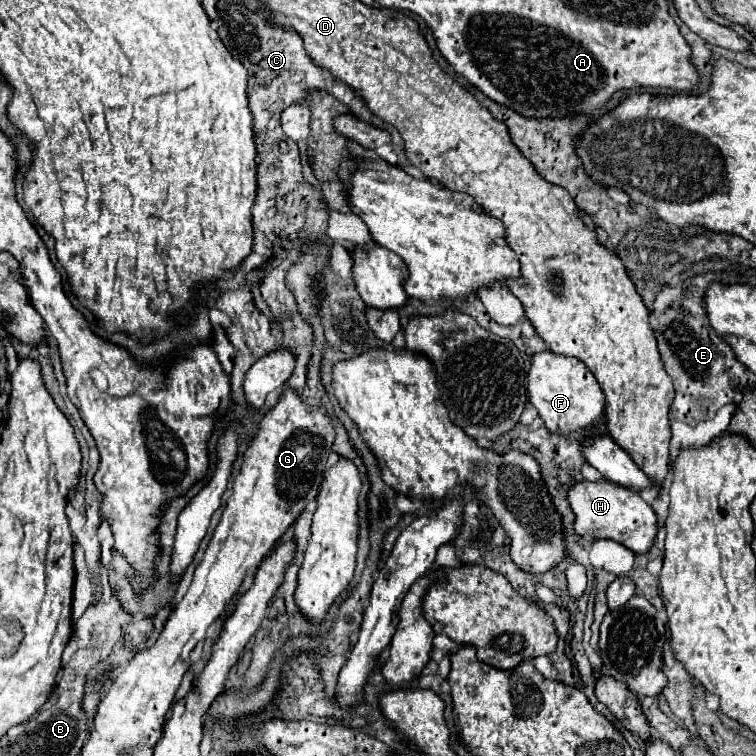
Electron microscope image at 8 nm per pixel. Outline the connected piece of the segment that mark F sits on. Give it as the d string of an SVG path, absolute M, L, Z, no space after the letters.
M539 352L531 360L529 370L529 402L537 408L545 426L553 434L573 434L575 430L591 430L599 426L605 416L605 396L591 370L577 358L557 356L553 352Z

